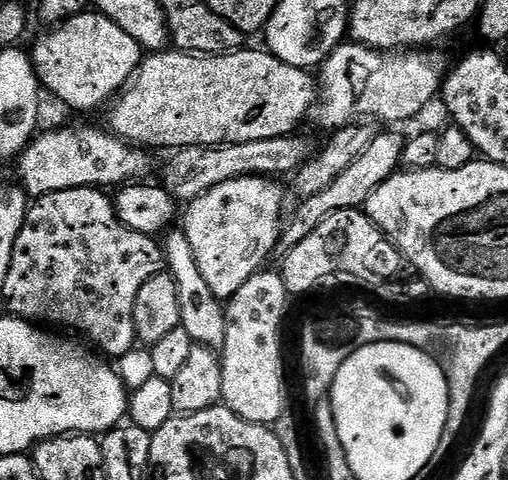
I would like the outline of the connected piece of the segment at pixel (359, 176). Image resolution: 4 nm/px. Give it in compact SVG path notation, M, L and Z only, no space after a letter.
M379 131L378 137L368 145L368 150L364 150L364 154L360 154L360 158L356 158L356 162L352 162L352 166L348 166L348 170L344 170L344 174L336 178L336 182L332 182L332 186L320 190L320 194L305 197L298 208L298 217L291 224L289 221L279 235L278 248L289 250L292 246L300 246L300 242L304 242L304 238L308 238L308 234L312 234L312 230L316 230L316 226L320 226L320 222L324 222L328 214L336 214L336 210L352 210L365 206L368 198L372 198L372 190L388 182L388 178L403 167L402 155L407 137L398 132L401 131Z

